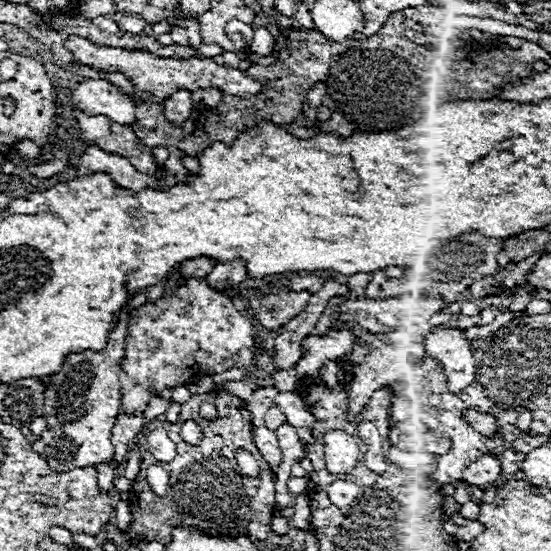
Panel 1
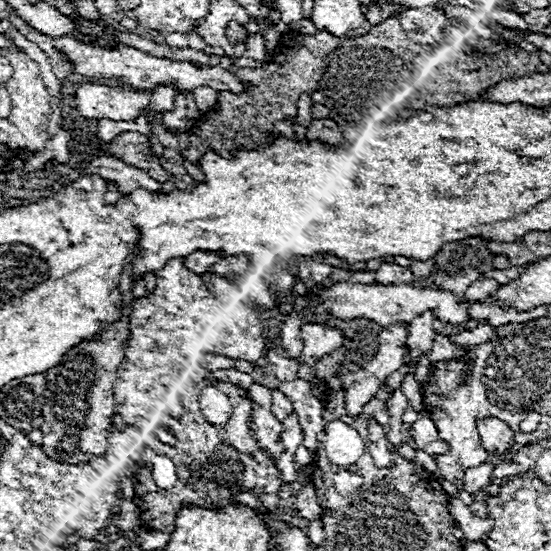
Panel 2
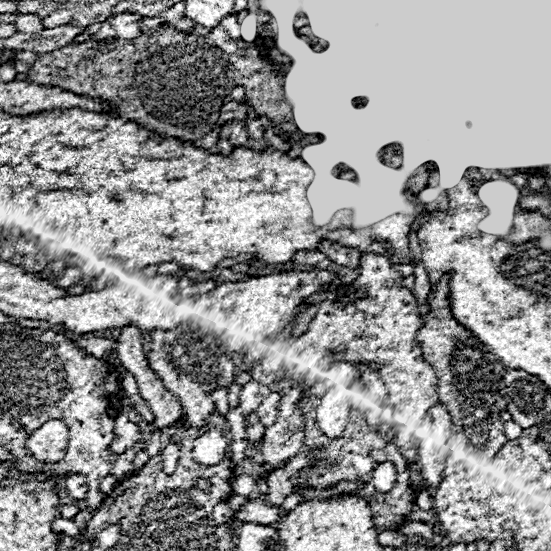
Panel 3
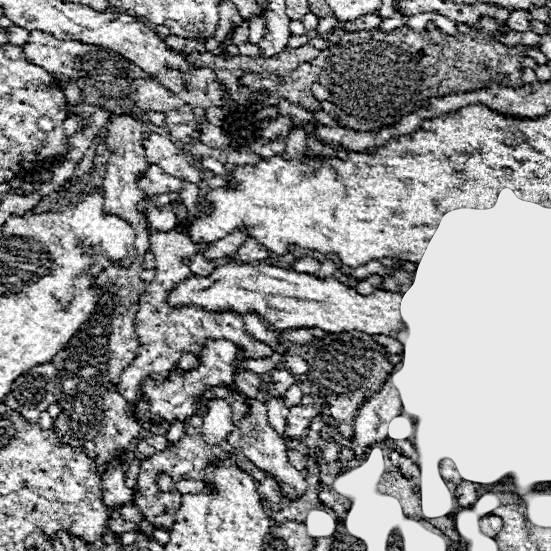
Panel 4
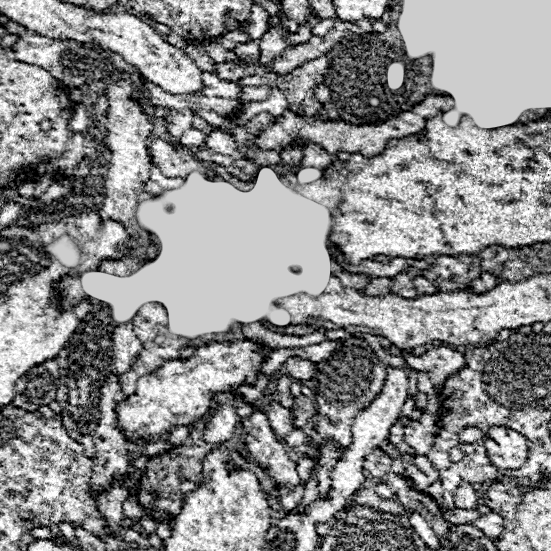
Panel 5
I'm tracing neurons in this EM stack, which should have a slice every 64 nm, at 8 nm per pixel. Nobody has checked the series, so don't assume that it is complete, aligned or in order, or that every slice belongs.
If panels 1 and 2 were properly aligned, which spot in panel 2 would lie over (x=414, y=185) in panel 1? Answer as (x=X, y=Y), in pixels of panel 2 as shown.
(x=416, y=174)

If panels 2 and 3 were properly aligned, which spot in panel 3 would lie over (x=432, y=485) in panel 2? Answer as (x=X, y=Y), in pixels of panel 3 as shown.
(x=117, y=487)

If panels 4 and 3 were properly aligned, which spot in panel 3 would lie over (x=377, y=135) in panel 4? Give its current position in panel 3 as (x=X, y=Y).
(x=178, y=138)

